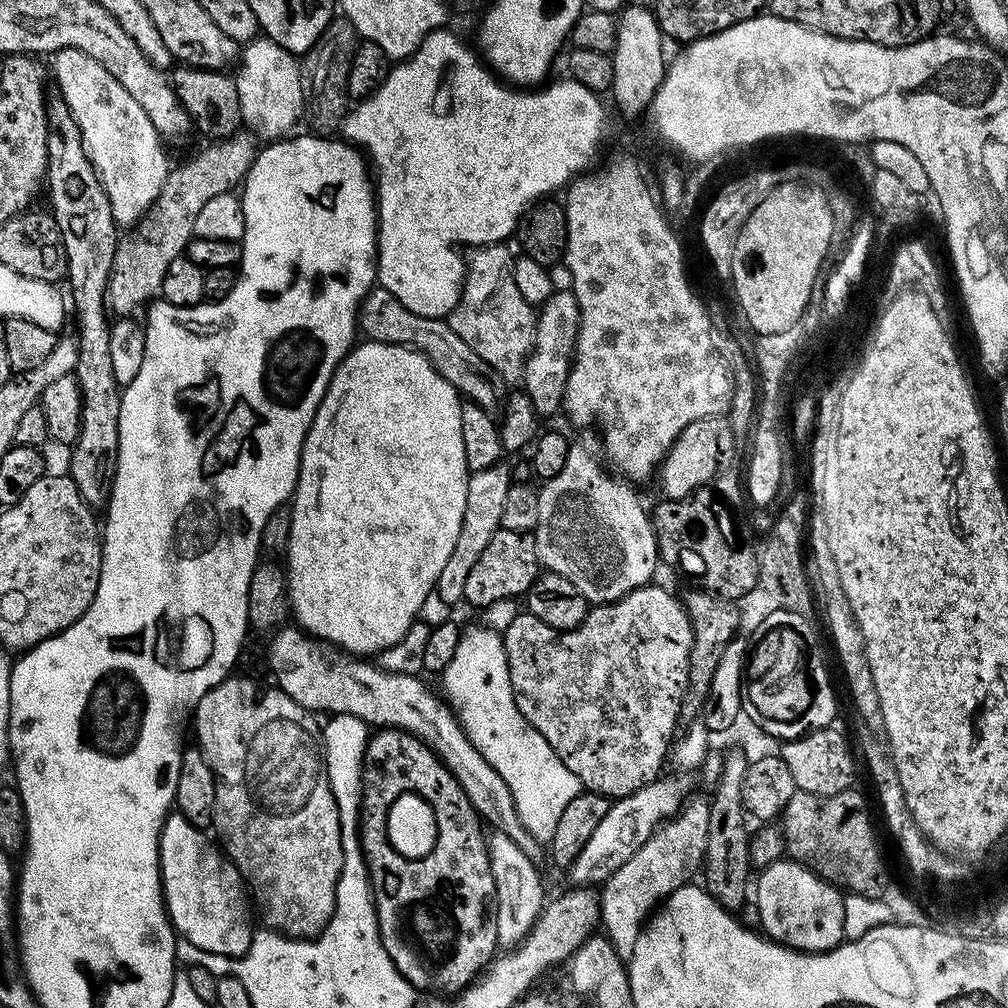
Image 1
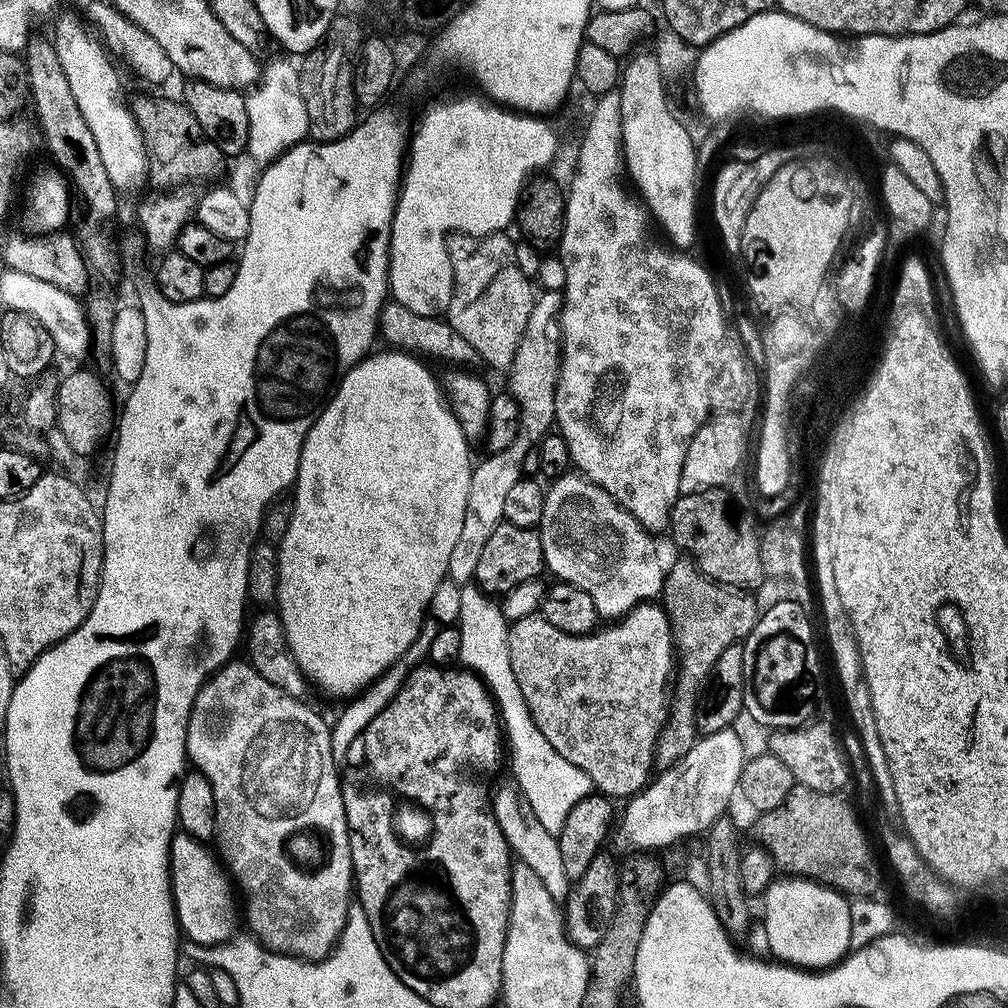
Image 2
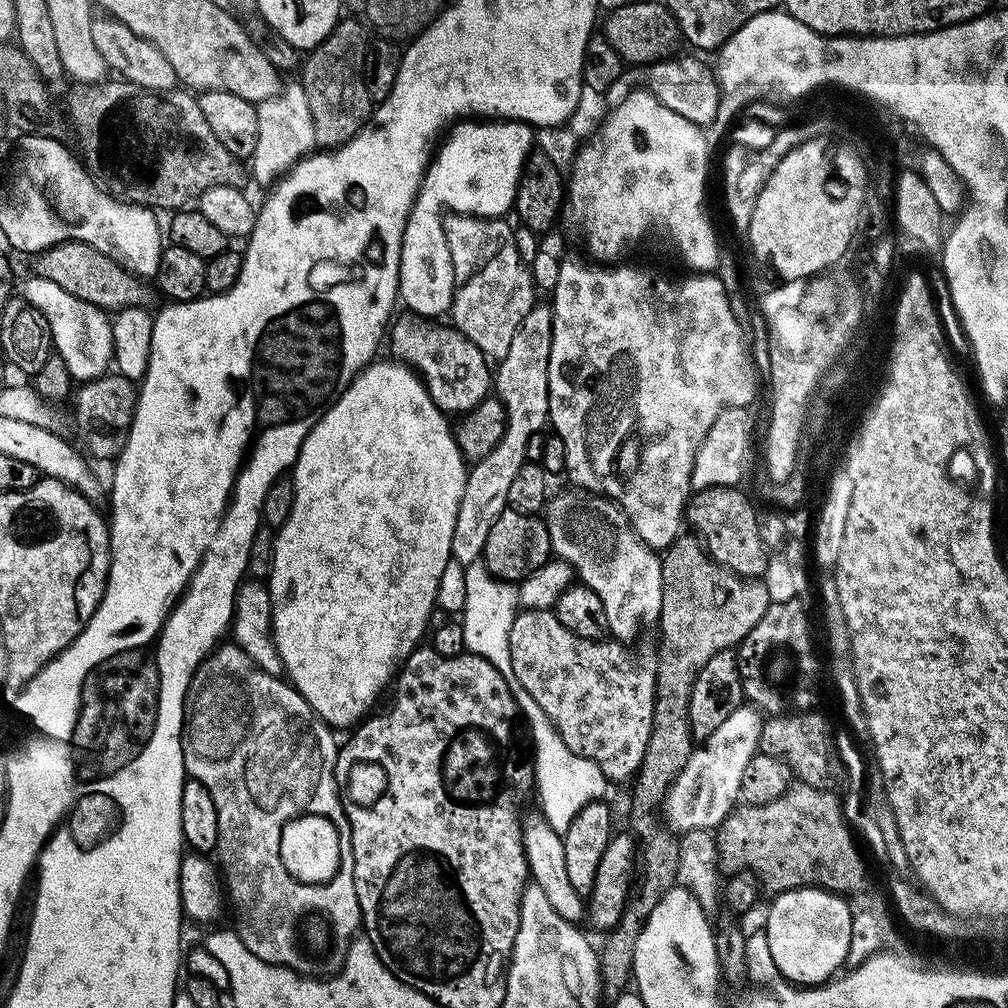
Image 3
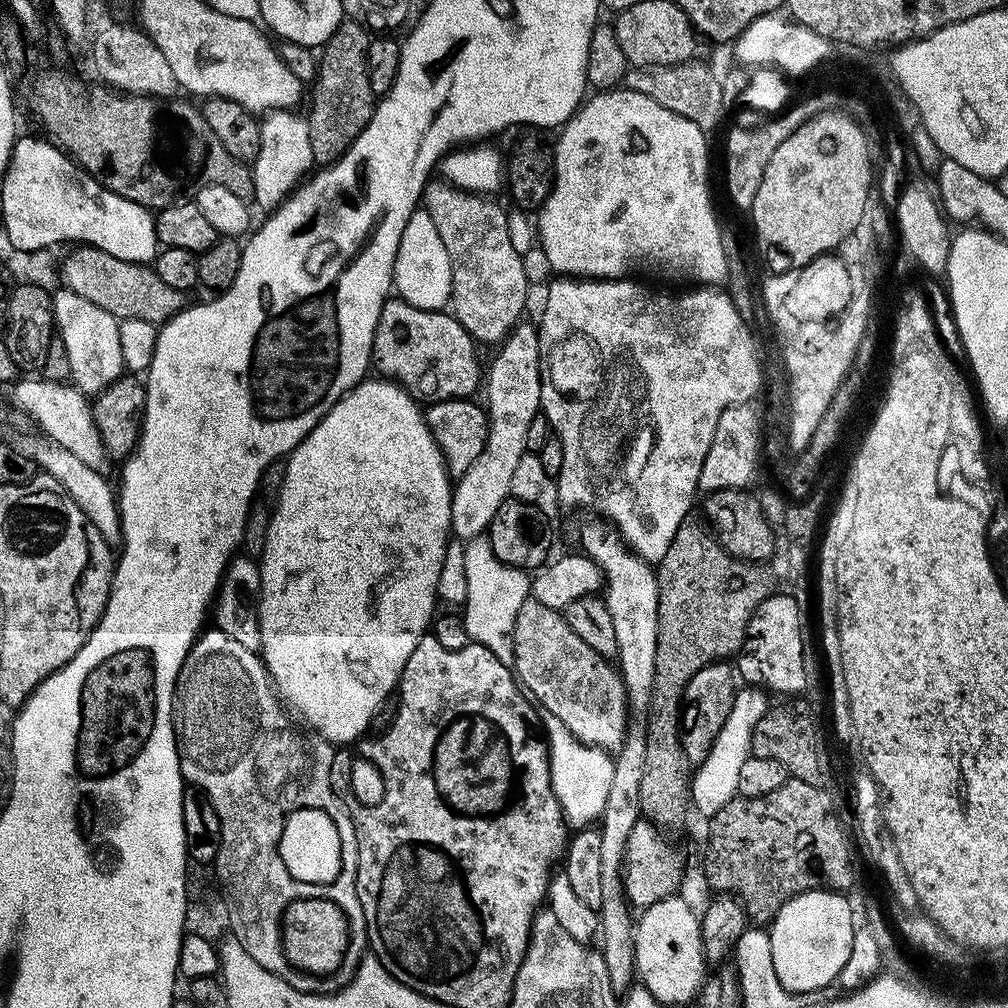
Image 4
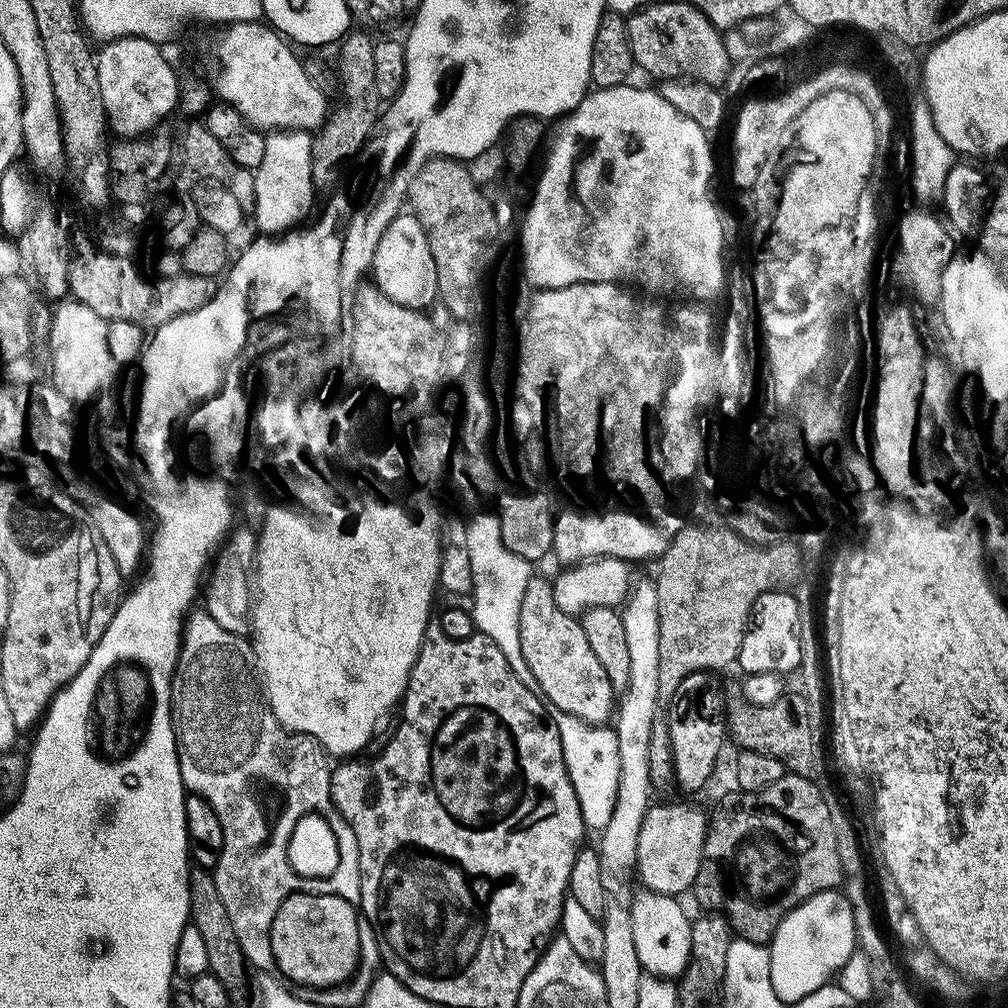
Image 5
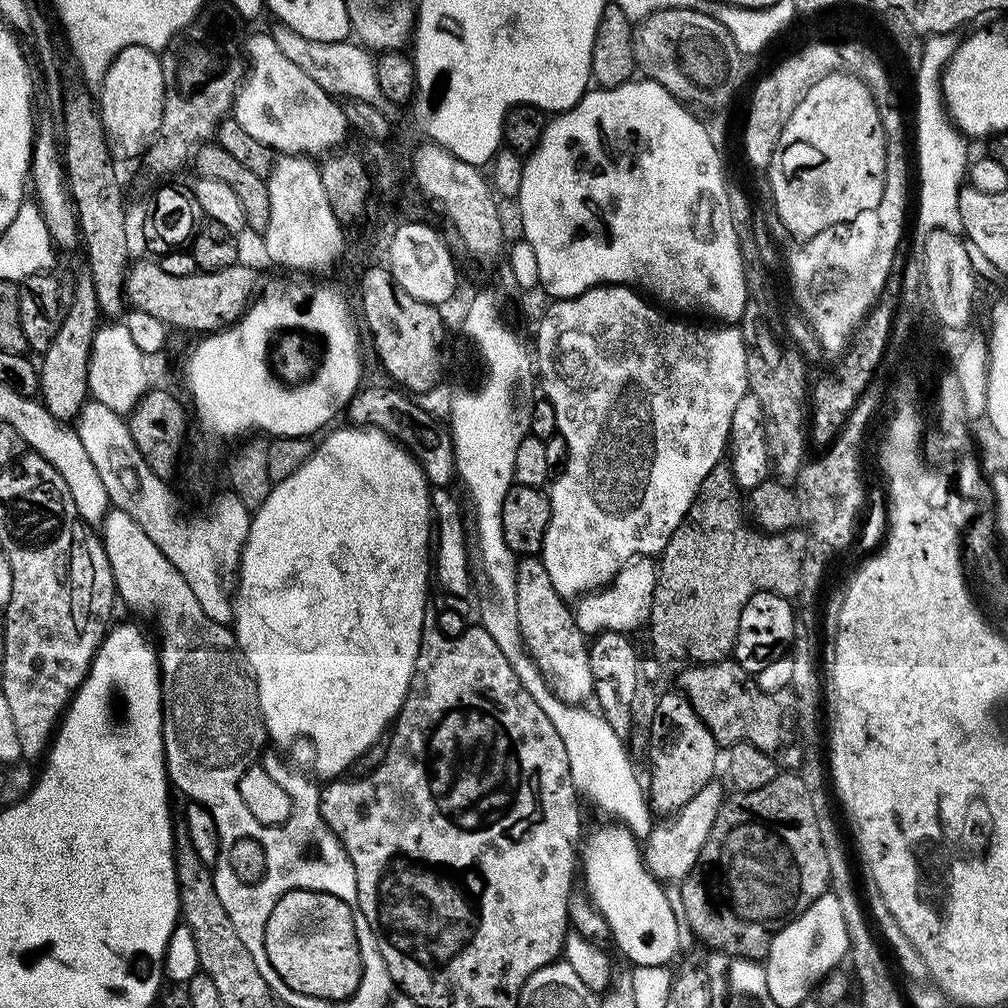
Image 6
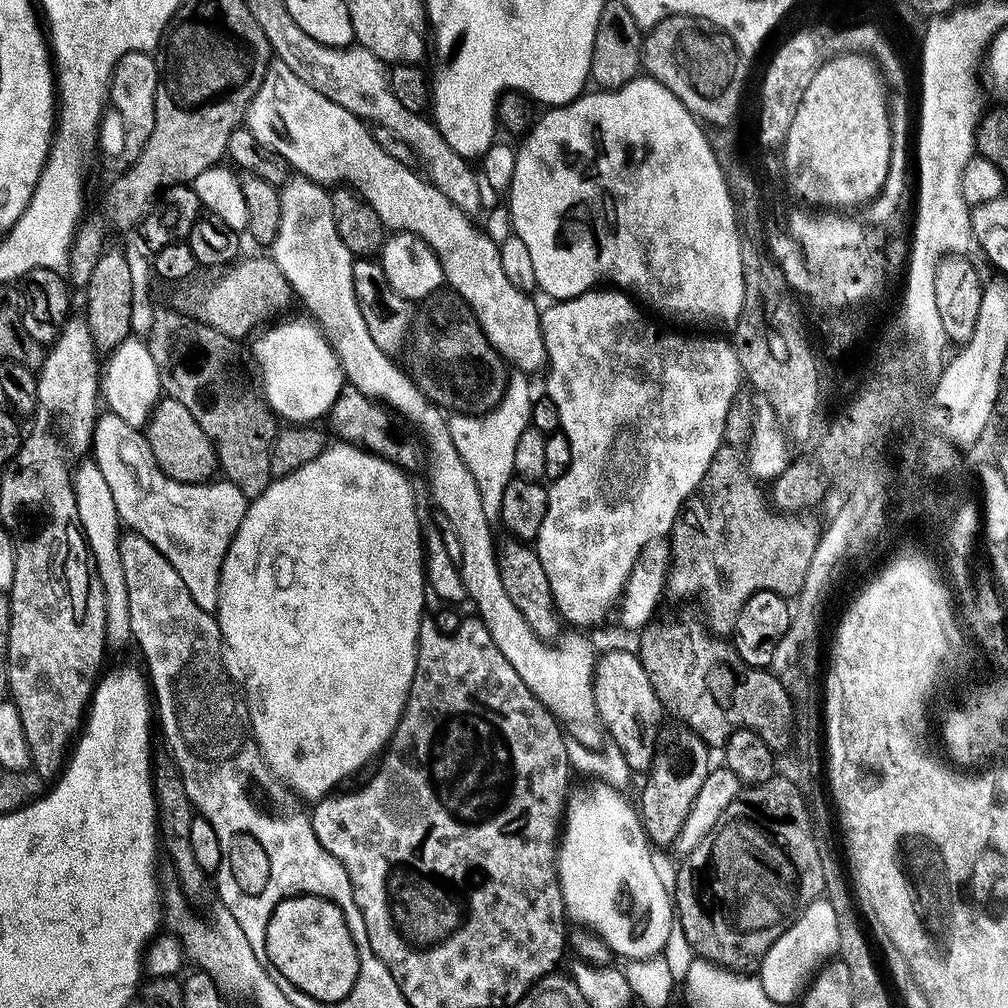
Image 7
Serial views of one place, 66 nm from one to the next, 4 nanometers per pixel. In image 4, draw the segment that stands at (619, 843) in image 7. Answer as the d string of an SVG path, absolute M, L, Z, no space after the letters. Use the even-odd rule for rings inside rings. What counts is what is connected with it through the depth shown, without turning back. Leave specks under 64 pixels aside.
M679 895L645 907L634 928L636 938L636 976L661 1005L688 1004L704 984L706 968L700 917L690 912Z

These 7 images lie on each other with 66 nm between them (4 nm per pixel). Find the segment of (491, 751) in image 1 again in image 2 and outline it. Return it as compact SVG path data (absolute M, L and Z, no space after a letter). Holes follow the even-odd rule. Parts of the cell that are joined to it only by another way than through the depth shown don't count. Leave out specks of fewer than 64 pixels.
M469 582L460 590L462 610L458 627L462 634L462 650L459 663L463 667L477 673L488 685L502 721L502 732L506 737L506 752L512 755L512 772L514 783L528 801L538 822L546 826L546 830L559 833L562 822L566 822L566 814L582 798L593 795L592 779L578 766L574 766L548 746L542 730L532 717L532 711L524 705L522 690L518 690L518 678L514 678L514 670L508 666L508 630L510 621L504 616L503 607L496 604L491 595L475 583Z

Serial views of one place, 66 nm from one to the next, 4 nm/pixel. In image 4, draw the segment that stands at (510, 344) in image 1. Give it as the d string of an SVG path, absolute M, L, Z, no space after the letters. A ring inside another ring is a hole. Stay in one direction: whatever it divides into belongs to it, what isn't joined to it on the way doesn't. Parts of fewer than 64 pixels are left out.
M443 179L435 180L425 187L422 204L430 214L450 258L451 311L456 321L472 335L473 341L481 345L499 345L523 317L520 315L524 312L530 289L525 257L514 250L510 242L508 213L504 208L500 209L492 198L466 192Z

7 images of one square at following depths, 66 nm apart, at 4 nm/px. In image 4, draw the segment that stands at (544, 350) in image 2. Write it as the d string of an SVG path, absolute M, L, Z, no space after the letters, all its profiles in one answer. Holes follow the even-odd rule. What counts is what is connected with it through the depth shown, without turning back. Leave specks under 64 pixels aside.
M517 323L504 337L495 349L492 365L486 368L488 437L482 446L482 454L474 458L474 466L458 477L452 489L451 535L460 542L483 537L492 525L494 514L498 514L498 506L510 499L510 481L514 479L518 458L522 458L526 451L526 432L530 429L530 422L542 412L540 333L535 323L524 323Z

